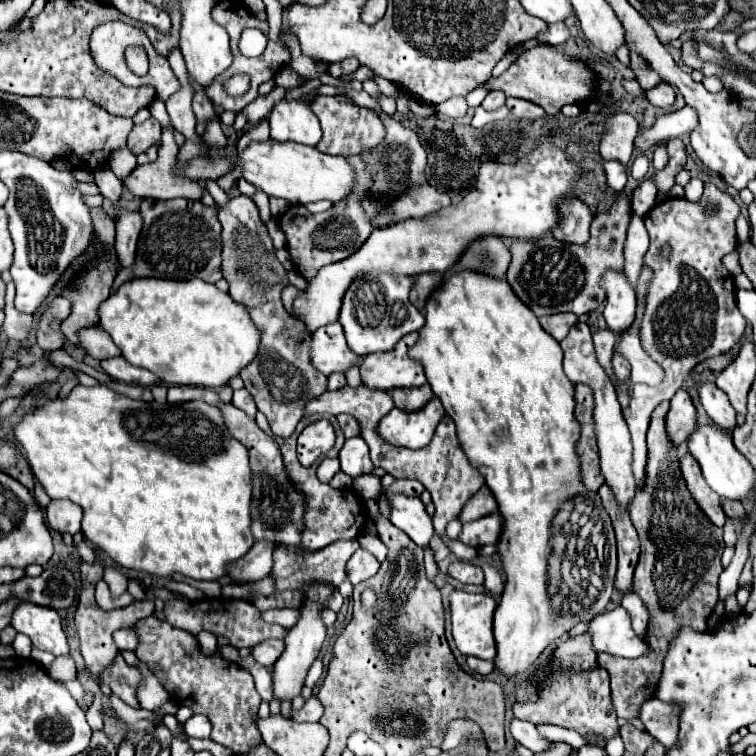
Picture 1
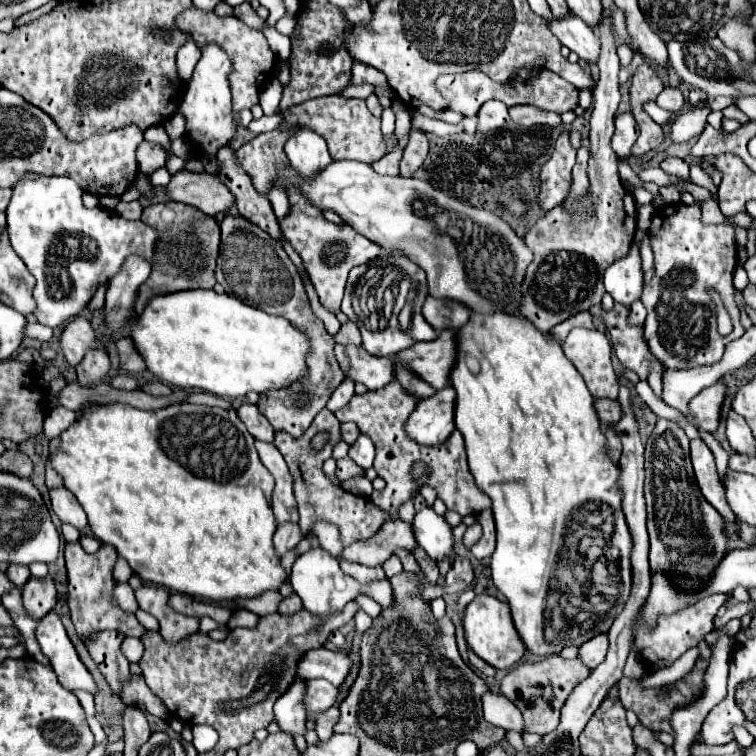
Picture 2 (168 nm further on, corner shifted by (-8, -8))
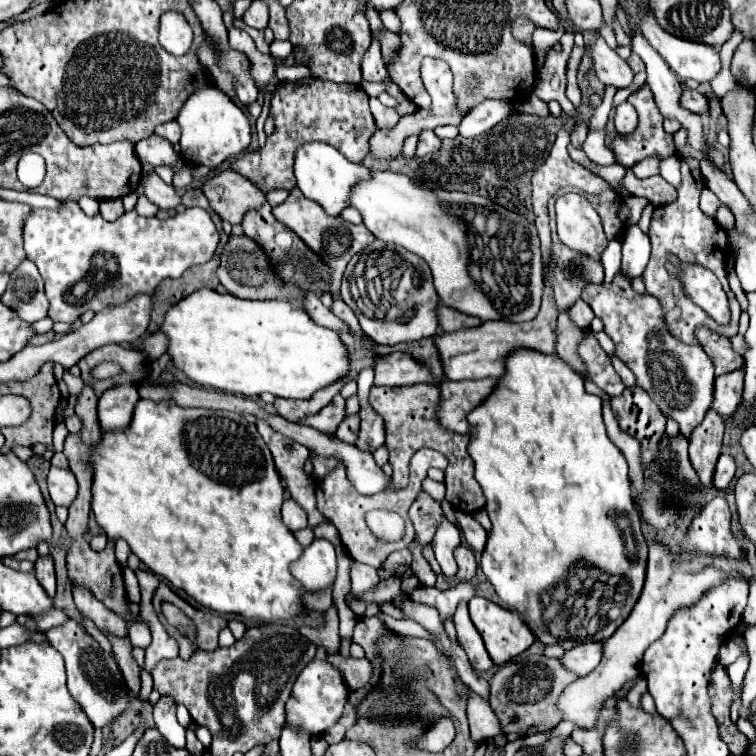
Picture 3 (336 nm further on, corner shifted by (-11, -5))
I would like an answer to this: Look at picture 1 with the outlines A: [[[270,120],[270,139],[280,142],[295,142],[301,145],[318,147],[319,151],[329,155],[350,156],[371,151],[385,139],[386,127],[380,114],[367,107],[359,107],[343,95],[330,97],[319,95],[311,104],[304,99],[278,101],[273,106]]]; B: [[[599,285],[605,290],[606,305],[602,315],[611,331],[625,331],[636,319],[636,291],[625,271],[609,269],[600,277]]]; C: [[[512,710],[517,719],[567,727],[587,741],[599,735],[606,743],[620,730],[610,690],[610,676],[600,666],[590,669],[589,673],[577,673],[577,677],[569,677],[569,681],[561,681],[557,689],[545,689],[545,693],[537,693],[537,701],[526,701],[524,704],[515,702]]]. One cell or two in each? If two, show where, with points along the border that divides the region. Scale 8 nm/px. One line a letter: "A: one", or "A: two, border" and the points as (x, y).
A: two, border (310, 104), (310, 110), (316, 117), (321, 129), (321, 138), (317, 146)
B: one
C: one

